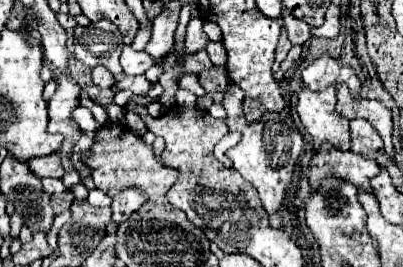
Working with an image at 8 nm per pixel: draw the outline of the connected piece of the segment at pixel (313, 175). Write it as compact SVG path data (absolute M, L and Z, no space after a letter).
M321 145L319 151L313 153L309 165L309 183L317 189L319 181L327 175L335 175L341 179L351 181L353 185L371 191L369 179L379 173L379 165L369 159L361 157L361 153L333 149L333 145Z

